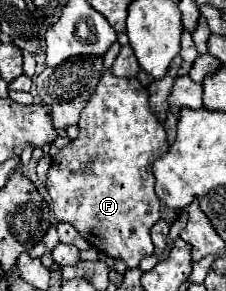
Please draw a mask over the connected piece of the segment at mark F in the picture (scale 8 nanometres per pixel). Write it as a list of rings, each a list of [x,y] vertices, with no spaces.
[[[107,71],[93,97],[81,111],[79,137],[59,151],[53,165],[49,167],[49,195],[53,199],[53,213],[57,221],[71,223],[93,247],[109,253],[111,257],[123,259],[127,267],[137,267],[139,261],[153,253],[153,241],[149,229],[161,219],[161,201],[155,195],[155,177],[151,173],[153,161],[163,157],[169,149],[165,129],[161,121],[151,113],[147,101],[147,87],[137,79],[121,79]]]

